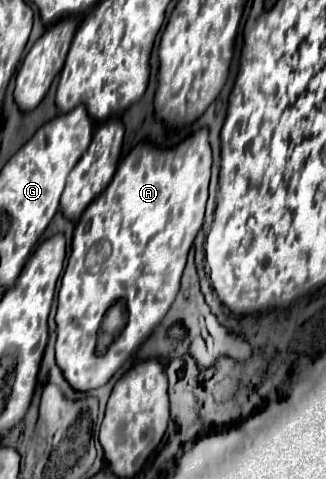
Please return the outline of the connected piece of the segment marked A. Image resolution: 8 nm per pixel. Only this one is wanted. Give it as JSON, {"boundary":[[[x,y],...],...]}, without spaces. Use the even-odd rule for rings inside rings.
{"boundary":[[[207,127],[195,131],[193,135],[189,135],[187,139],[183,139],[181,143],[177,143],[177,145],[171,147],[171,149],[166,149],[164,143],[163,148],[161,148],[149,141],[142,141],[133,147],[123,159],[120,153],[117,171],[115,171],[113,175],[113,181],[107,185],[107,189],[105,189],[99,197],[95,197],[95,199],[91,201],[91,205],[83,211],[83,215],[81,215],[79,221],[75,223],[75,233],[73,233],[73,243],[71,243],[71,251],[73,251],[73,253],[69,255],[69,261],[67,261],[67,267],[65,267],[65,273],[63,273],[63,279],[61,279],[61,289],[59,289],[59,295],[57,295],[59,305],[57,305],[57,315],[55,315],[55,321],[57,321],[57,343],[55,343],[57,365],[59,365],[59,369],[63,371],[65,379],[69,381],[69,385],[71,385],[73,389],[77,389],[77,391],[87,391],[87,389],[95,389],[95,387],[105,385],[105,383],[111,379],[111,375],[113,375],[113,373],[125,363],[125,359],[133,353],[133,349],[137,349],[137,347],[141,345],[141,341],[145,341],[147,335],[149,335],[149,333],[157,327],[157,323],[165,317],[167,309],[171,307],[171,303],[173,303],[173,299],[175,299],[175,295],[177,295],[177,291],[179,291],[179,279],[181,279],[181,273],[183,273],[183,267],[185,267],[185,261],[187,261],[187,253],[189,253],[189,249],[191,249],[191,245],[193,245],[193,239],[195,239],[195,235],[197,235],[197,231],[201,229],[201,223],[203,223],[205,203],[207,203],[207,187],[209,187],[211,177],[211,167],[212,150],[209,143],[209,129],[207,129]],[[103,241],[109,241],[109,245],[111,245],[111,255],[105,257],[105,261],[103,261],[103,269],[101,269],[103,273],[87,273],[85,255],[87,255],[87,251],[89,251],[93,245],[97,245],[97,249],[99,249]],[[119,297],[125,297],[125,301],[127,301],[127,313],[129,313],[127,325],[125,325],[125,329],[117,335],[117,339],[111,343],[111,347],[109,347],[105,353],[97,355],[97,353],[95,353],[95,341],[97,341],[97,329],[99,329],[101,317],[105,315],[105,311],[107,311]]]}

